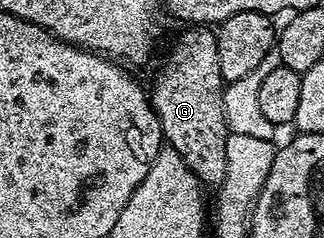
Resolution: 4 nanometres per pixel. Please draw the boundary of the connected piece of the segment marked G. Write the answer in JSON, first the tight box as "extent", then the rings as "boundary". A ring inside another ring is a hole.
{"extent":[150,27,228,171],"boundary":[[[184,27],[176,37],[160,74],[156,77],[156,90],[150,100],[156,110],[164,140],[178,151],[192,171],[196,165],[226,165],[228,127],[223,113],[226,82],[222,67],[218,67],[216,33],[208,27]]]}

